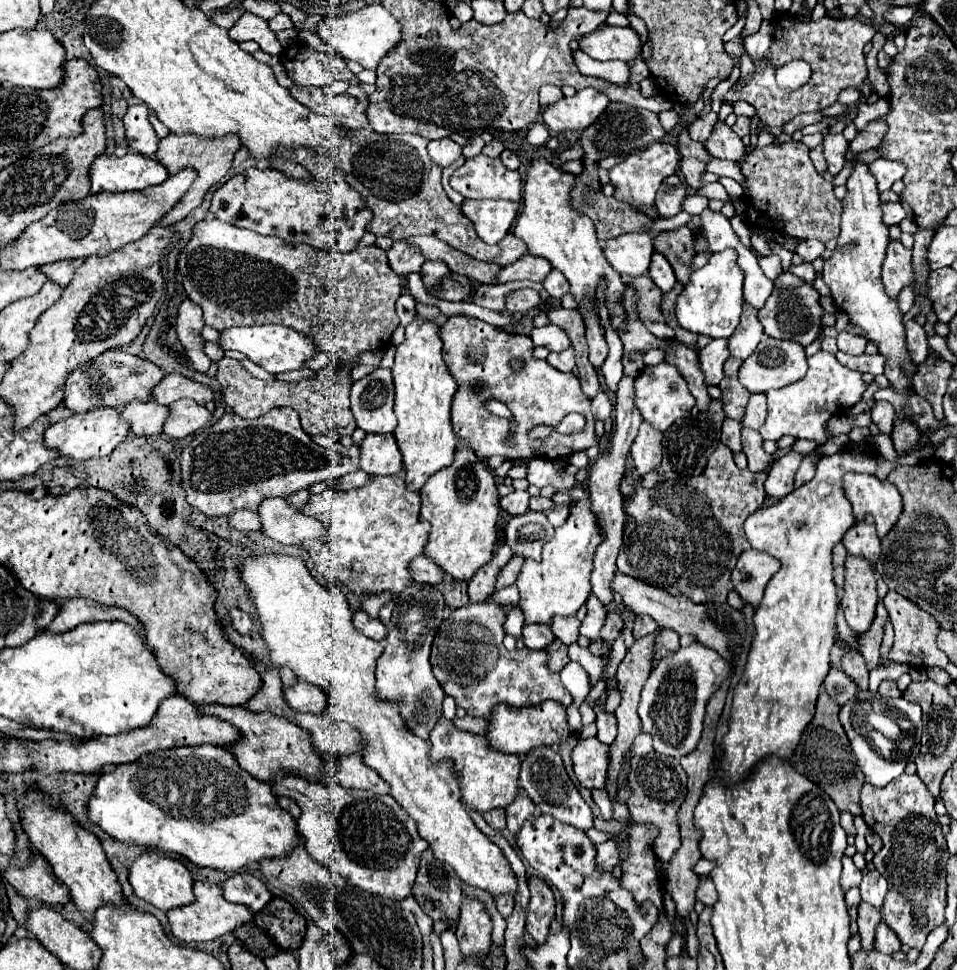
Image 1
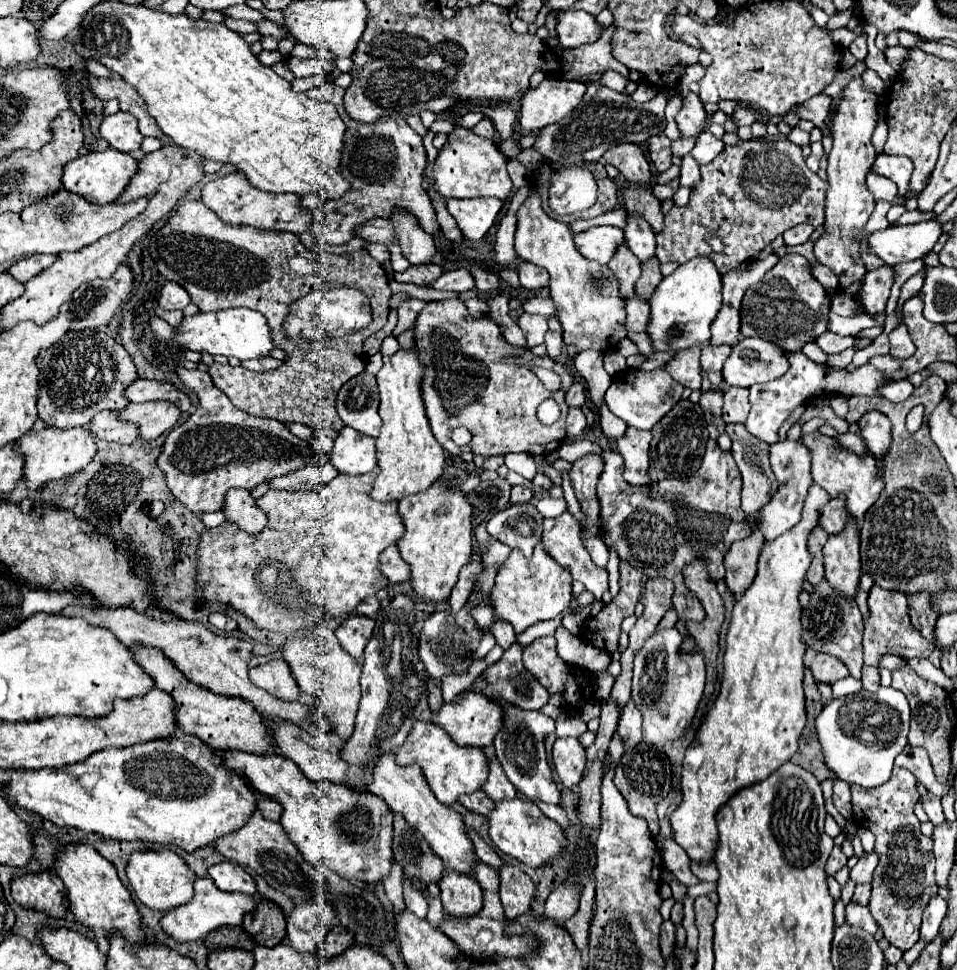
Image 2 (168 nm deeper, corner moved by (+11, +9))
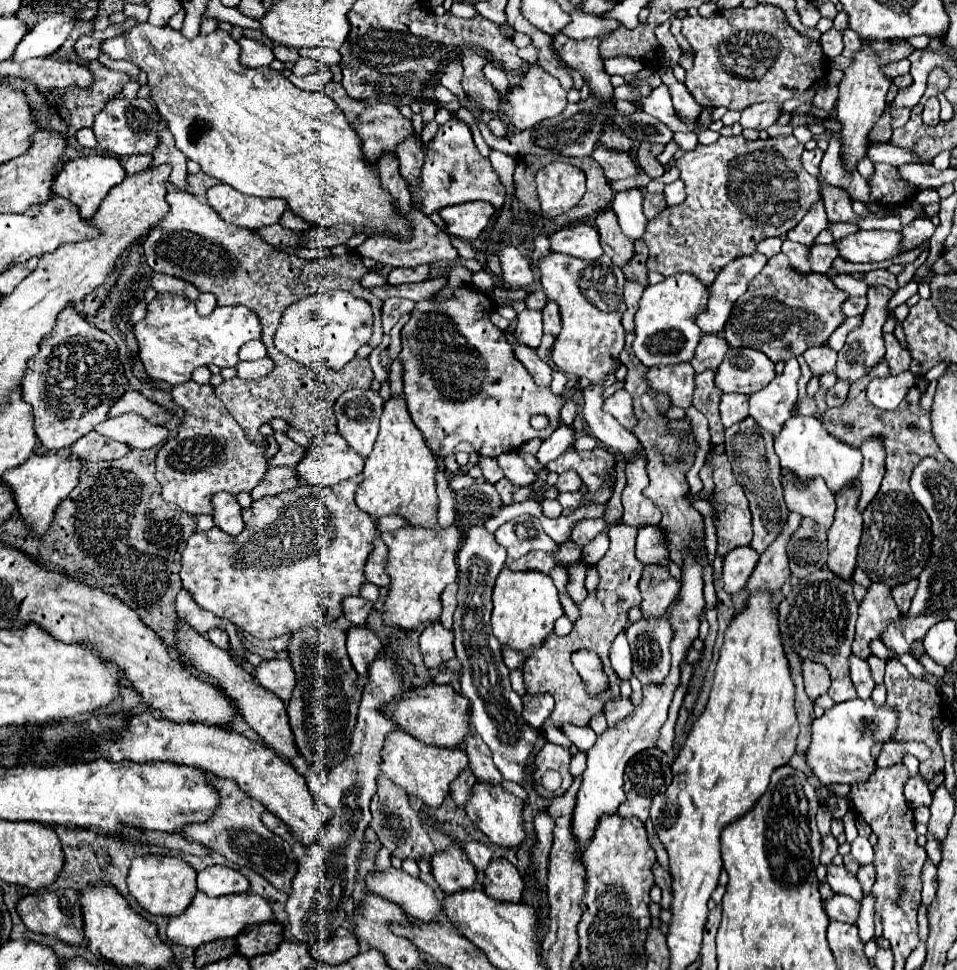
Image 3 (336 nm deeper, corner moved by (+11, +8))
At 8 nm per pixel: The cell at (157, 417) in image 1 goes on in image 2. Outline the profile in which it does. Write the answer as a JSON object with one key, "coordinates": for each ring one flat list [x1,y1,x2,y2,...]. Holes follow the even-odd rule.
{"coordinates":[[102,411,98,413,90,425,88,431,102,441,114,441,122,445,130,445,136,441,136,427,128,427,128,423,120,423,118,411]]}

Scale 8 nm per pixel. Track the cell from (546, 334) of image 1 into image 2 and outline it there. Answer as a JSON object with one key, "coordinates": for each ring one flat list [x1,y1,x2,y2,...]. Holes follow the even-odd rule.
{"coordinates":[[522,313,522,315,518,317,518,325,522,327,522,331,524,331,530,347,544,343,544,335,546,335,546,331,548,331,548,321,546,321,546,317]]}

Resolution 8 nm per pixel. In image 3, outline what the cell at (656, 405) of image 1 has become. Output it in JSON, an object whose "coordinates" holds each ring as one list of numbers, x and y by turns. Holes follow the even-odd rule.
{"coordinates":[[622,388,622,390,618,390,618,392,614,392,612,396,608,396,606,400,604,400,604,410,606,412,610,412,624,428,628,428,628,430,632,430,636,424,638,424,638,420,636,420,636,416,634,416,634,406,632,406,632,396]]}

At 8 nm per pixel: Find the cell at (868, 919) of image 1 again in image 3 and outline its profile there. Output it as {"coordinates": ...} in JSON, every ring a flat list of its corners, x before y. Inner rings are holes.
{"coordinates":[[860,866,856,878,858,878,858,882,862,884,864,894,870,894,872,884,874,884,874,866]]}

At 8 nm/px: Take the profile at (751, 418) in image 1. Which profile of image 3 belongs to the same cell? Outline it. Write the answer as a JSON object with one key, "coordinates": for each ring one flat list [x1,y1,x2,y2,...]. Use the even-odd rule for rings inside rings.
{"coordinates":[[724,394,720,402,720,416,724,428,744,420,748,416,748,396,744,394]]}

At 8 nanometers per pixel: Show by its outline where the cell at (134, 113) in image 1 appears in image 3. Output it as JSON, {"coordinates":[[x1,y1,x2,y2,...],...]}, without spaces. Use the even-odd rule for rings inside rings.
{"coordinates":[[118,96,112,102,108,102,106,108,96,116,92,130,96,134,98,146,104,152,108,152,116,158,126,158,130,154,146,154,146,152,150,154,156,148,158,122,160,122,158,110,156,110,156,106,152,106,152,102,148,98,134,98,128,102,126,98]]}

